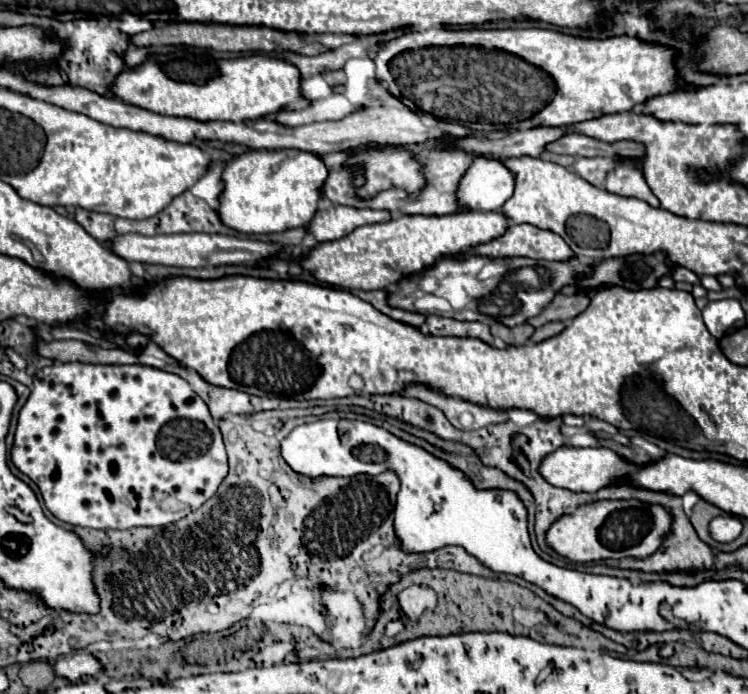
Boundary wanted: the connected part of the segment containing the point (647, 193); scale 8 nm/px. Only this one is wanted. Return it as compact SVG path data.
M623 160L623 162L619 162L619 166L615 166L607 174L605 188L609 192L613 192L613 194L639 198L639 200L651 204L653 208L659 208L657 196L649 190L647 182L641 176L641 164L639 164L639 160Z

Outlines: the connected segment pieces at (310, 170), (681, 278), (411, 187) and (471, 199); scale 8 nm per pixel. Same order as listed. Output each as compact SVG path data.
M253 150L235 156L223 172L223 194L219 198L219 216L223 224L243 234L269 234L283 232L287 228L307 226L315 216L321 200L321 188L329 176L325 162L311 152L275 152L275 150Z
M673 266L671 268L671 278L675 282L689 282L689 284L699 284L699 276L683 266Z
M361 144L361 146L347 148L347 154L349 154L349 158L343 162L343 166L349 170L361 172L361 176L365 178L365 182L355 188L355 194L359 198L367 200L367 198L373 198L379 192L395 186L395 188L405 190L409 200L415 200L427 188L427 180L423 176L423 162L419 160L419 156L415 152L405 150L399 144Z
M475 156L457 186L457 204L463 210L499 210L515 192L515 174L495 158Z

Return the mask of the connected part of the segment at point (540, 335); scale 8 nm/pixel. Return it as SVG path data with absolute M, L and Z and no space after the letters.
M549 322L533 332L533 342L543 342L543 340L559 334L563 328L565 328L565 322Z

